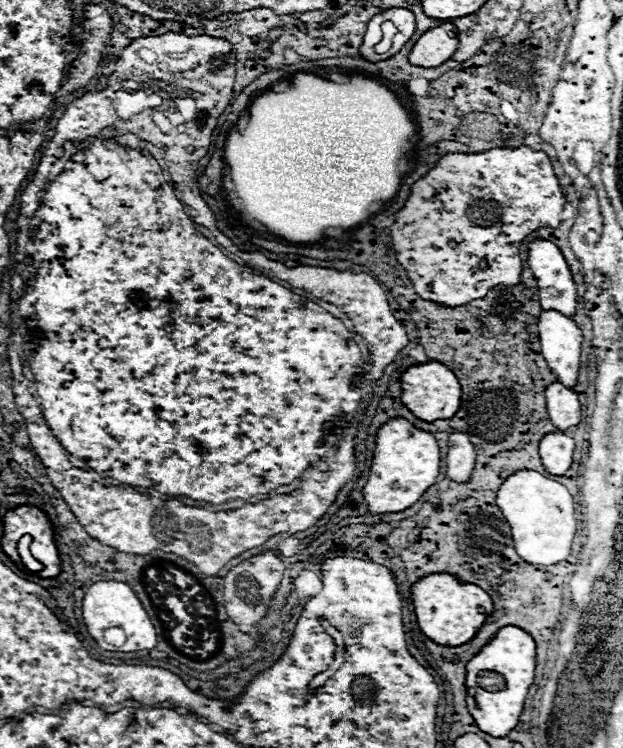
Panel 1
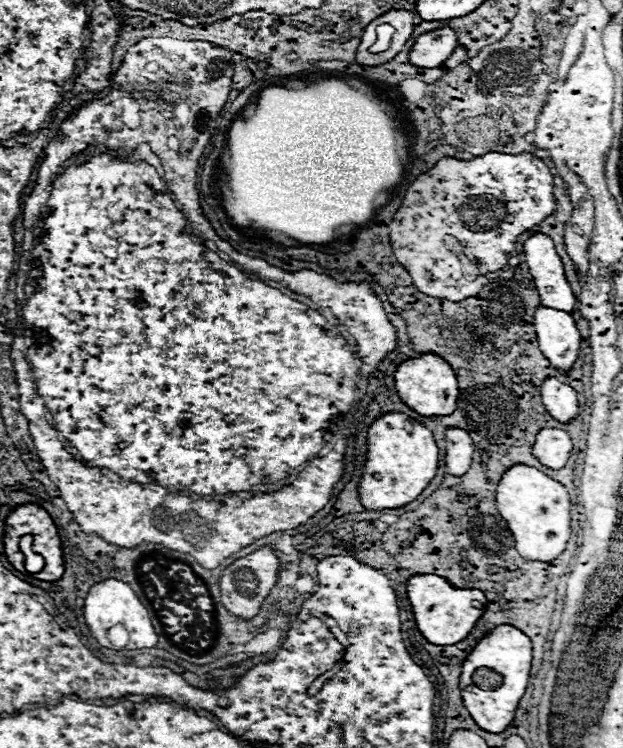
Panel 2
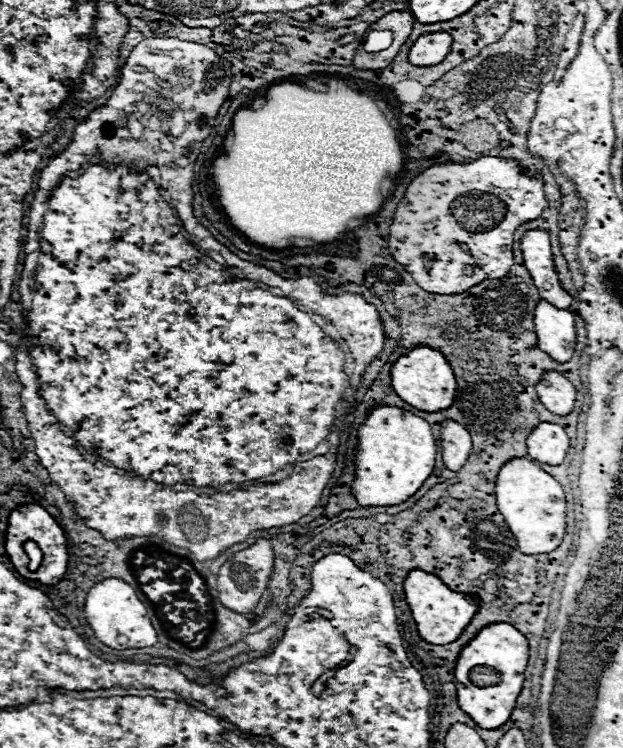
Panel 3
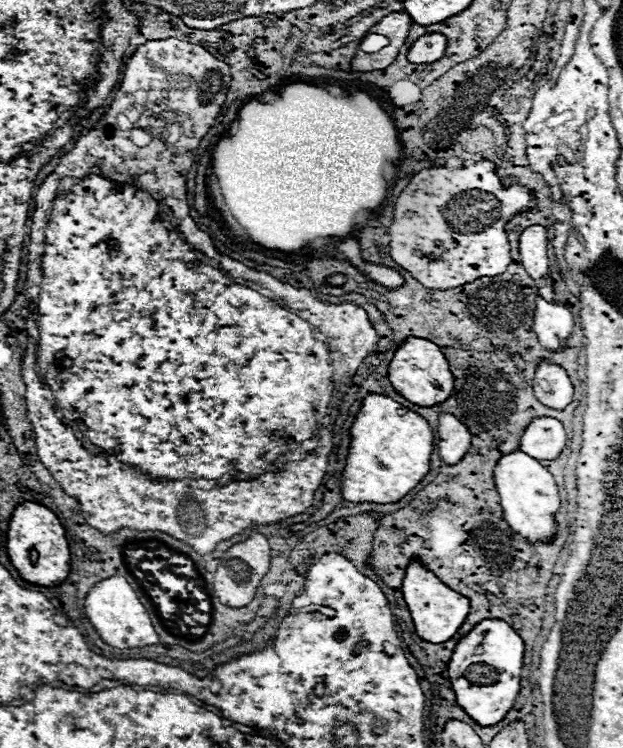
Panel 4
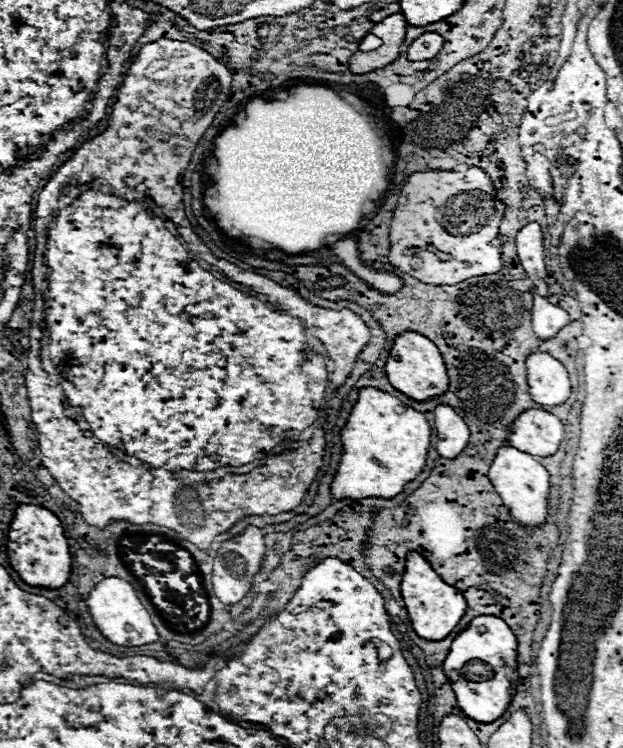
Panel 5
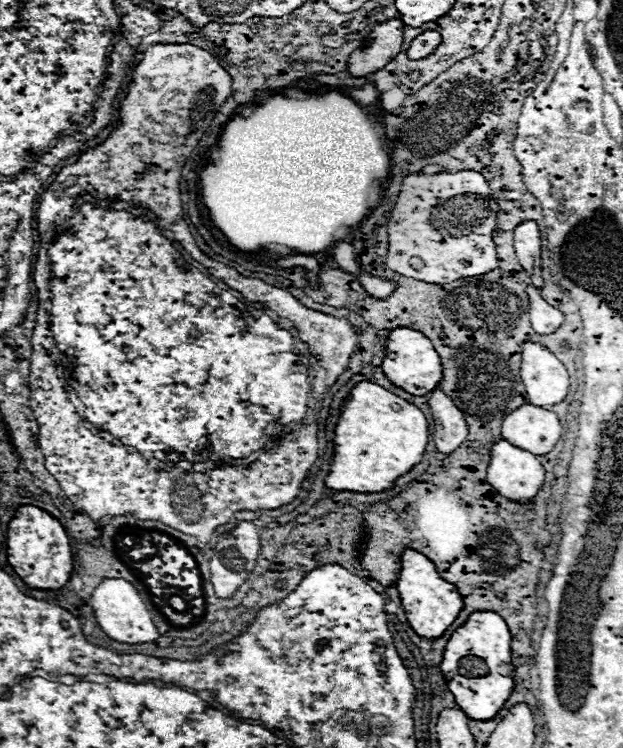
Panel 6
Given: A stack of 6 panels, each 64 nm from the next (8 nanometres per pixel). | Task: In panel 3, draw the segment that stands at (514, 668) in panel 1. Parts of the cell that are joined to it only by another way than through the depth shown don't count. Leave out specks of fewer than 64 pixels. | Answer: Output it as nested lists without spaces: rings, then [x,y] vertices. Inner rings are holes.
[[[494,622],[484,626],[476,638],[472,638],[458,654],[456,658],[456,668],[454,668],[454,684],[456,684],[456,692],[458,692],[458,706],[480,726],[480,728],[488,728],[494,730],[498,726],[502,726],[514,706],[516,706],[516,698],[522,690],[524,684],[524,668],[528,664],[528,640],[510,624],[502,624],[502,622]],[[478,664],[488,664],[492,668],[496,668],[498,674],[502,674],[502,680],[496,686],[490,688],[478,688],[470,682],[468,674],[472,666]]]

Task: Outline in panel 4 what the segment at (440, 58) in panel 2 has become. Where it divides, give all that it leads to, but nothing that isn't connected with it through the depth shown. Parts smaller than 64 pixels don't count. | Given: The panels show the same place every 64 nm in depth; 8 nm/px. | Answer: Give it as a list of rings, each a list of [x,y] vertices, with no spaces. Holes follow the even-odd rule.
[[[424,34],[408,50],[408,60],[414,64],[428,64],[438,60],[446,50],[446,36],[442,34]]]

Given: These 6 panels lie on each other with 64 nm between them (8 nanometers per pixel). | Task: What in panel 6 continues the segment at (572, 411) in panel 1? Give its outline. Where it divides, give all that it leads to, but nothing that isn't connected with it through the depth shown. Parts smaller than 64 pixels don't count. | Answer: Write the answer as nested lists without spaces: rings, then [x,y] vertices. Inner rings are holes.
[[[522,342],[522,364],[520,364],[520,374],[524,388],[528,390],[528,400],[536,406],[552,406],[558,404],[566,398],[568,394],[568,372],[564,364],[542,344],[536,342]]]

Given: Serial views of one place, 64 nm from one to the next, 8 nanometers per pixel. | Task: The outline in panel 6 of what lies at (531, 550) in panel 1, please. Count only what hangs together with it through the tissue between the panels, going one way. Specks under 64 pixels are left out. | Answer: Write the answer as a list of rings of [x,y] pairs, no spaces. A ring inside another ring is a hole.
[[[498,440],[490,450],[488,482],[508,498],[530,500],[542,488],[544,468],[534,454]]]

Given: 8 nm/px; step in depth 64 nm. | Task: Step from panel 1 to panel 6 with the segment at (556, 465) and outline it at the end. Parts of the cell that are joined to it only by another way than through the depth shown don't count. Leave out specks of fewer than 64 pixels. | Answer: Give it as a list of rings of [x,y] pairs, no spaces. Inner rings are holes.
[[[524,404],[504,418],[502,438],[536,456],[548,454],[562,434],[560,420],[554,412],[534,404]]]

